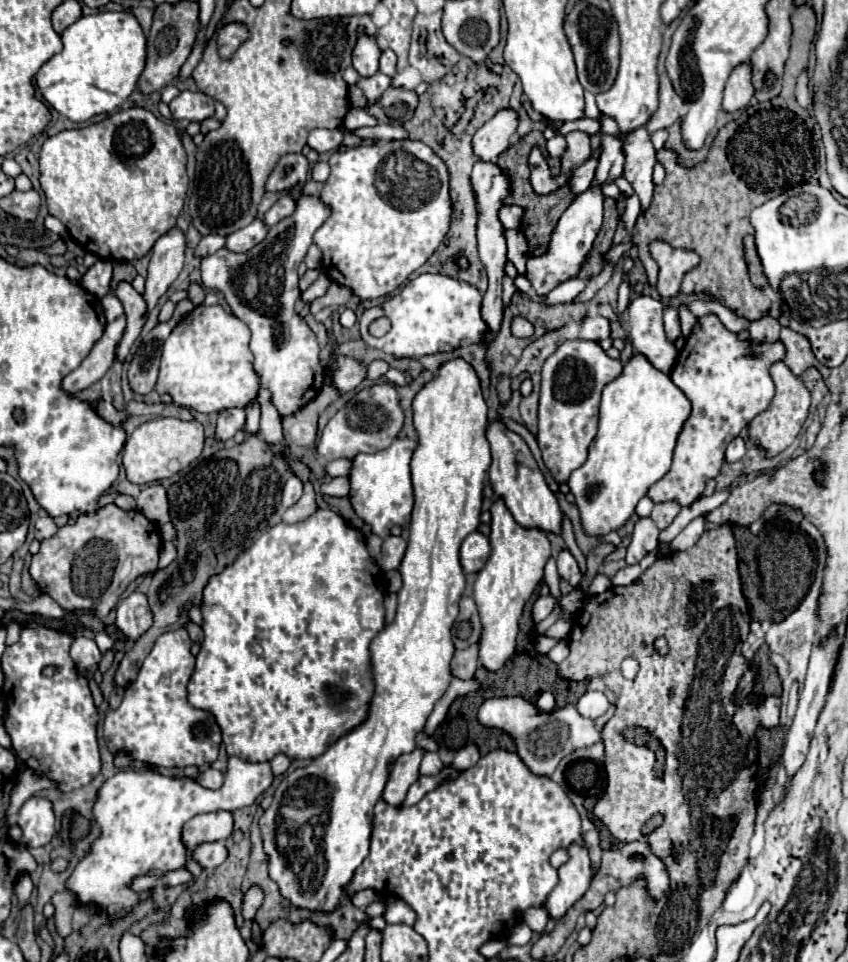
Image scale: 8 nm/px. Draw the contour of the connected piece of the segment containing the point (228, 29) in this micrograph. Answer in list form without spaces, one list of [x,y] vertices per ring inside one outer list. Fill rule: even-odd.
[[[230,22],[226,26],[220,26],[218,30],[218,54],[222,58],[228,58],[234,54],[234,50],[248,38],[248,30],[240,22]]]

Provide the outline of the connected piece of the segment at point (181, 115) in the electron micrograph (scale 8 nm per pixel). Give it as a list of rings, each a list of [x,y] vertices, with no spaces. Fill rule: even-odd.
[[[180,92],[170,102],[170,112],[174,120],[188,120],[188,122],[202,122],[214,116],[214,102],[200,92]]]

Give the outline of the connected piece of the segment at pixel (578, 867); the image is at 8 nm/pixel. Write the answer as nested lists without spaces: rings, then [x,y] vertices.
[[[570,846],[570,860],[560,866],[560,882],[546,900],[546,910],[554,922],[560,922],[564,914],[584,896],[590,886],[590,858],[584,846]]]

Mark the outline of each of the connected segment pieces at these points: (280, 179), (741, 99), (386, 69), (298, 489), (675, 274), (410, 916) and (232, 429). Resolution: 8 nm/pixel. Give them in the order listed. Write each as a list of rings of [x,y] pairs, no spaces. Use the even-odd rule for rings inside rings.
[[[286,154],[280,158],[278,166],[270,174],[270,178],[266,182],[266,190],[278,192],[278,190],[292,188],[298,182],[306,180],[308,170],[310,170],[310,164],[308,164],[304,154]]]
[[[742,64],[734,68],[730,74],[726,88],[724,88],[724,100],[722,100],[722,110],[724,112],[736,112],[744,106],[748,106],[750,98],[754,96],[754,88],[750,82],[750,64]]]
[[[384,50],[380,56],[380,72],[394,78],[396,74],[396,54],[392,50]]]
[[[290,476],[282,488],[282,506],[290,508],[302,496],[302,480],[298,476]]]
[[[654,240],[650,244],[650,256],[658,264],[656,290],[662,298],[674,298],[680,292],[684,274],[700,264],[700,256],[694,250],[672,248],[662,240]]]
[[[382,900],[384,904],[384,914],[382,918],[386,920],[386,924],[408,924],[412,926],[414,924],[414,910],[410,910],[410,906],[406,906],[406,902],[402,900],[392,900],[392,902],[386,902]]]
[[[230,408],[230,410],[222,410],[218,414],[218,424],[216,424],[216,440],[226,442],[232,440],[234,434],[238,430],[244,428],[246,422],[246,412],[244,408]]]

